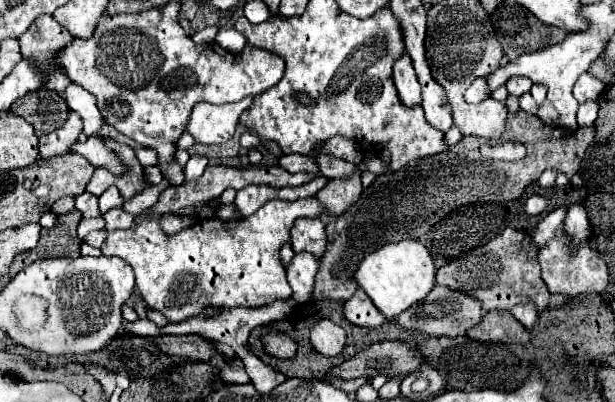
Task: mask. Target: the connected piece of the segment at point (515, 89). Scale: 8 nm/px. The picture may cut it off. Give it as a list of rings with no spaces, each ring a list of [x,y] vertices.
[[[518,75],[518,77],[508,79],[508,93],[510,93],[510,95],[520,97],[522,93],[530,91],[530,87],[532,87],[532,81],[526,79],[526,77],[520,77],[520,75]]]

